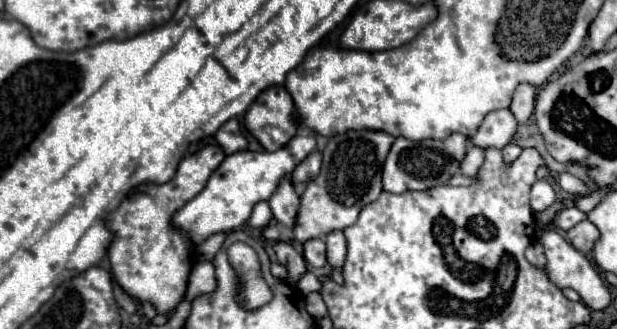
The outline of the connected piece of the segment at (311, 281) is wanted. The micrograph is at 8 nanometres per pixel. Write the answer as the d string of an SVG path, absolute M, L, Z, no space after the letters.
M306 273L300 281L298 281L298 285L296 285L300 291L302 291L302 295L308 295L308 293L320 293L322 291L322 283L320 283L320 279L318 277L314 277L312 273Z

